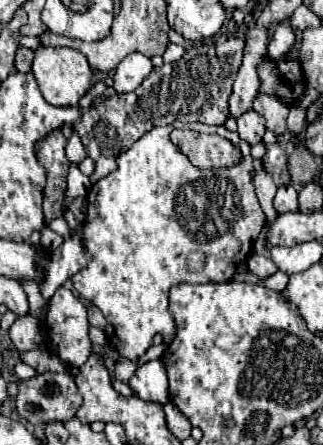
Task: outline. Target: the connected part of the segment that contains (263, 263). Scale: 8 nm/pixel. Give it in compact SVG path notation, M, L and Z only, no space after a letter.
M252 254L246 264L248 264L248 270L250 270L252 274L256 274L260 280L272 276L272 274L278 270L278 268L274 266L272 258L268 258L268 256L264 256L264 254Z

